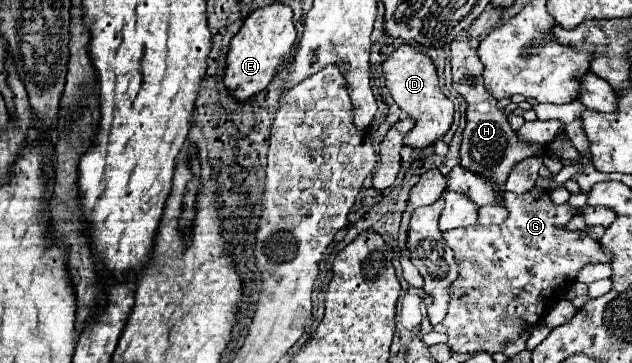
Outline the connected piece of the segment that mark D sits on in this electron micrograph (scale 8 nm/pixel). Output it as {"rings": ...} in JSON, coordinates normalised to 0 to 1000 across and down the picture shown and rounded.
{"rings":[[[633,127],[604,176],[604,204],[623,281],[633,292],[636,309],[642,309],[658,336],[658,347],[639,375],[639,402],[674,408],[690,397],[690,386],[696,386],[712,358],[712,342],[718,331],[718,287],[699,259],[684,165],[655,138],[652,127]]]}

